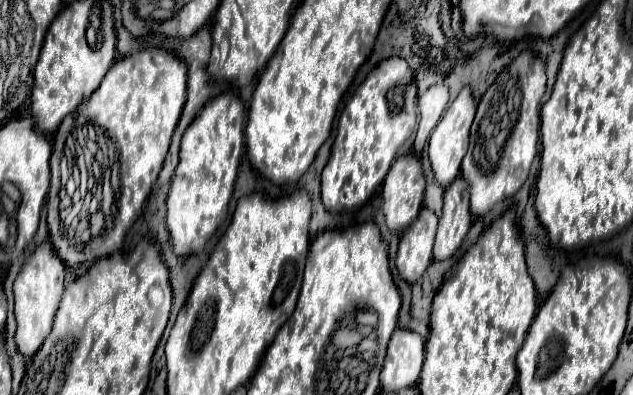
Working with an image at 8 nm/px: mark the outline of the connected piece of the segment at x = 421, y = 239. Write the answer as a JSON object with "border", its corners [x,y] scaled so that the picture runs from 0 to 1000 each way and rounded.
{"border":[[[667,529],[660,554],[638,585],[629,625],[626,676],[638,711],[660,711],[682,661],[682,620],[692,549],[679,529]]]}

